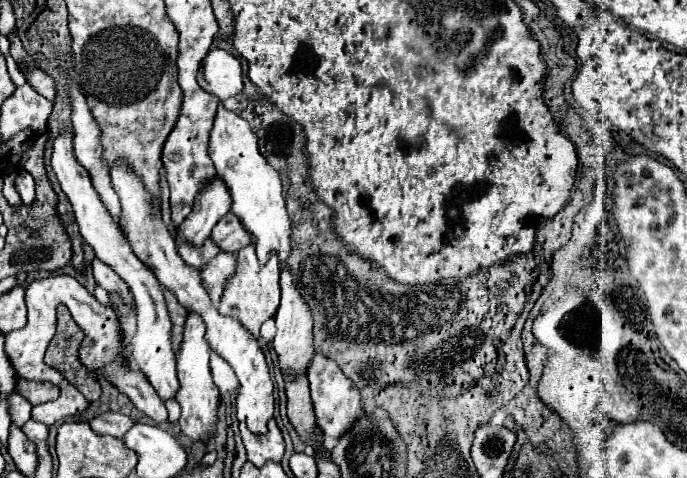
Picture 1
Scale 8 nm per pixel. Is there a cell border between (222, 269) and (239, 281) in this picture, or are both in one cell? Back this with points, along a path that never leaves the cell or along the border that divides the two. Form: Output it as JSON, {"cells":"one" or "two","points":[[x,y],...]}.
{"cells":"two","points":[[217,305],[220,303],[227,279],[235,272],[237,264],[235,253]]}

